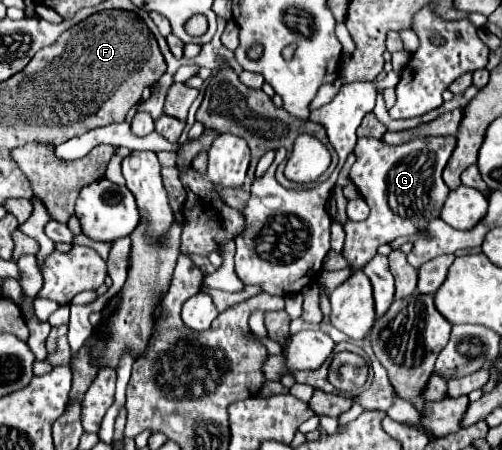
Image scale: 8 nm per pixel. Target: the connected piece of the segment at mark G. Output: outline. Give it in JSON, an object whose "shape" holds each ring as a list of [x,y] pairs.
{"shape":[[[436,136],[436,138],[418,138],[402,146],[388,146],[382,140],[376,138],[358,138],[354,154],[356,162],[350,170],[350,180],[356,184],[360,190],[362,198],[370,206],[370,216],[364,222],[346,222],[346,240],[344,240],[344,250],[342,256],[348,260],[350,270],[362,270],[372,256],[376,256],[378,246],[388,244],[396,240],[398,236],[412,236],[414,232],[422,230],[428,226],[430,218],[440,216],[440,208],[444,206],[444,200],[448,198],[448,186],[442,180],[442,170],[456,146],[454,136]]]}

